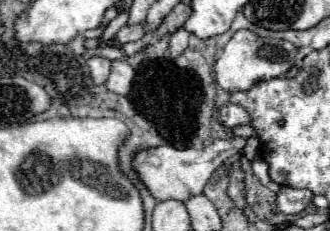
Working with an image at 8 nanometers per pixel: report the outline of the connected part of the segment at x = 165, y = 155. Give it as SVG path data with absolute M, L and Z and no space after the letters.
M232 137L226 141L214 141L212 145L202 147L202 149L192 149L192 147L176 149L172 145L158 145L150 149L140 149L132 159L132 167L138 179L144 183L144 187L150 191L150 195L156 201L166 201L166 199L186 201L190 195L202 193L214 169L222 161L230 159L232 155L242 153L242 147L244 147L244 141L240 137Z

